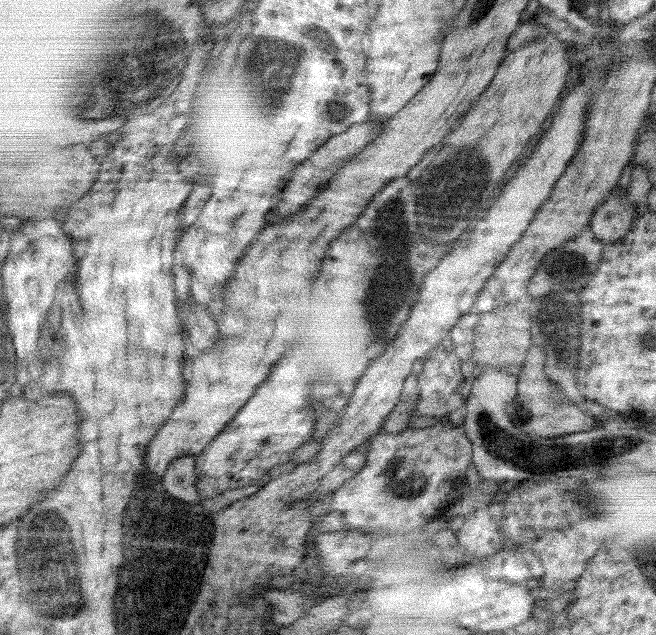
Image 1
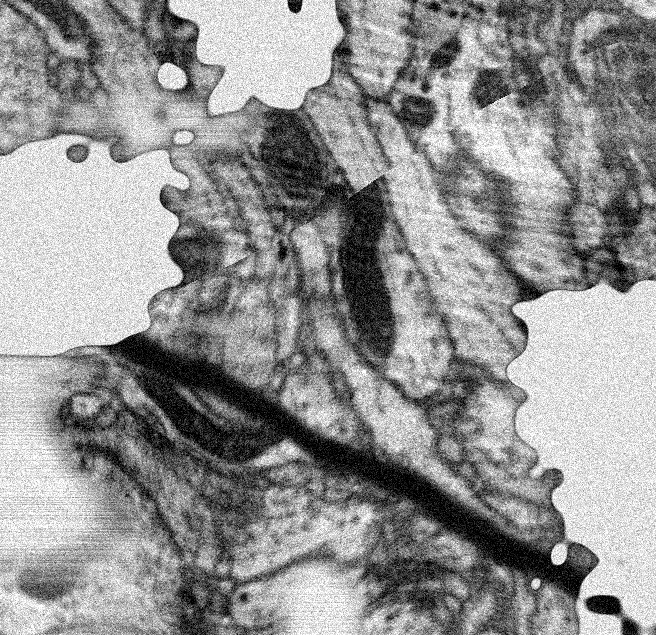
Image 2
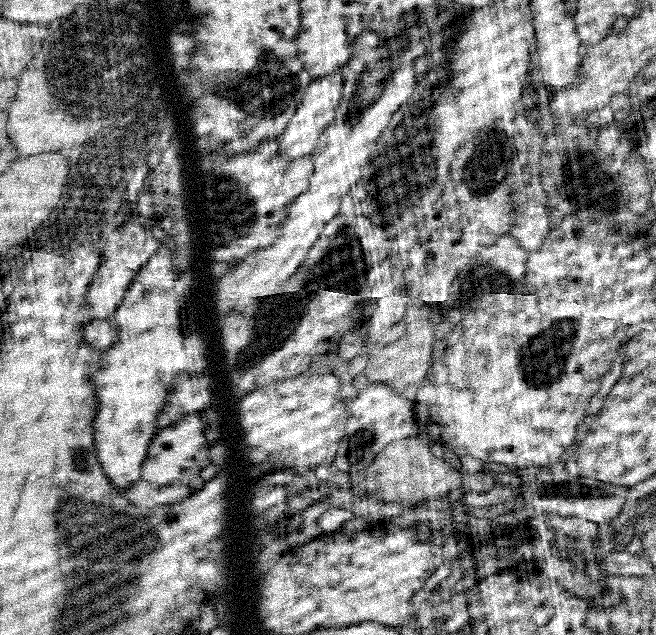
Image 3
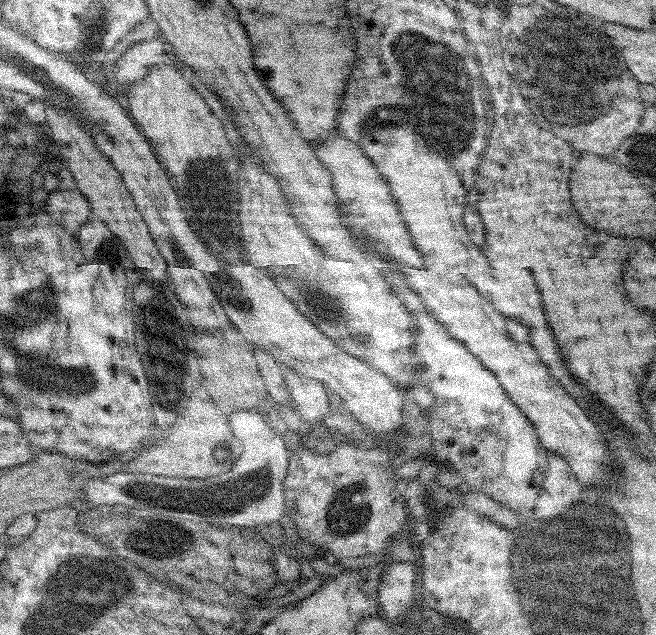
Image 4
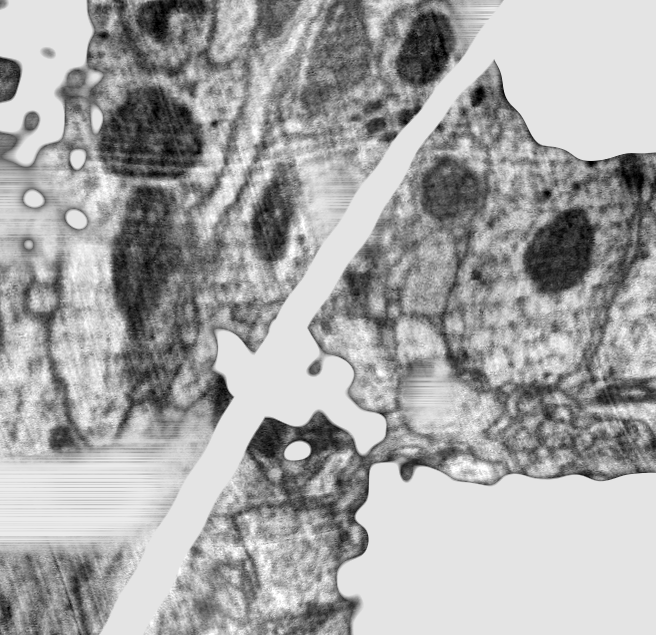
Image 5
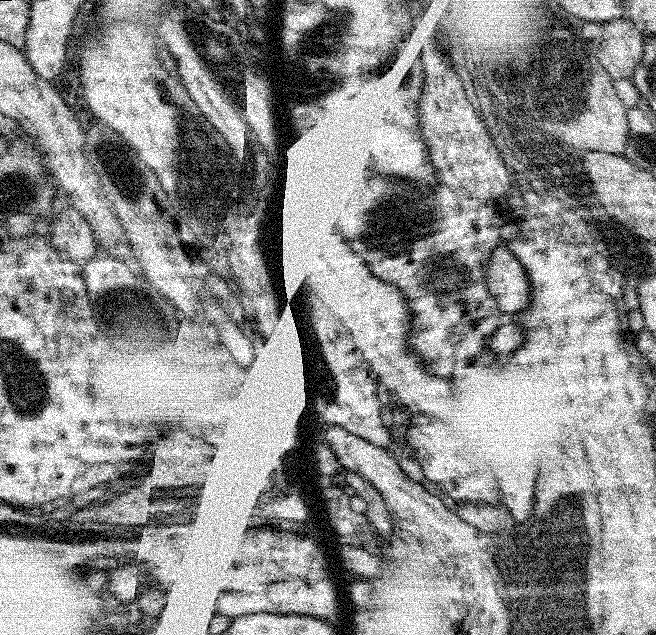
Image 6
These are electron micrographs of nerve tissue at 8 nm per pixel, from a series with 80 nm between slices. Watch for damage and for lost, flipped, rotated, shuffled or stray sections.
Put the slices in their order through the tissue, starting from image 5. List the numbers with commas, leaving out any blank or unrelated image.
5, 3, 6, 2, 1, 4

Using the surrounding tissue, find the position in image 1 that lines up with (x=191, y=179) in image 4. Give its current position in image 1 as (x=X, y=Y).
(x=472, y=190)

